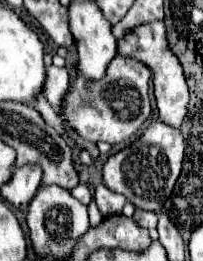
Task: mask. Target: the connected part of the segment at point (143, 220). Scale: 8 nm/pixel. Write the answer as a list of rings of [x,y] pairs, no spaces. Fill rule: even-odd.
[[[136,210],[132,218],[138,222],[138,226],[142,226],[142,228],[146,228],[146,230],[150,230],[150,228],[156,228],[156,224],[158,224],[158,216],[156,216],[156,212]]]

